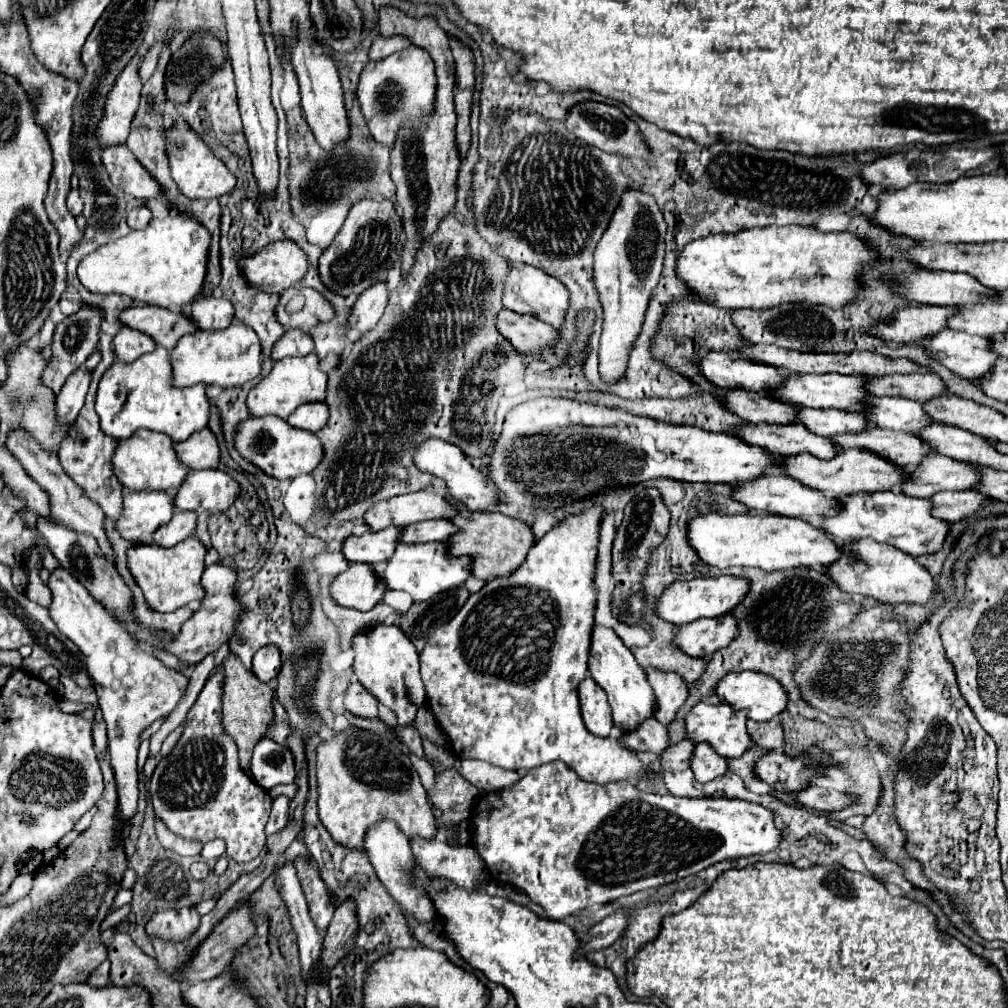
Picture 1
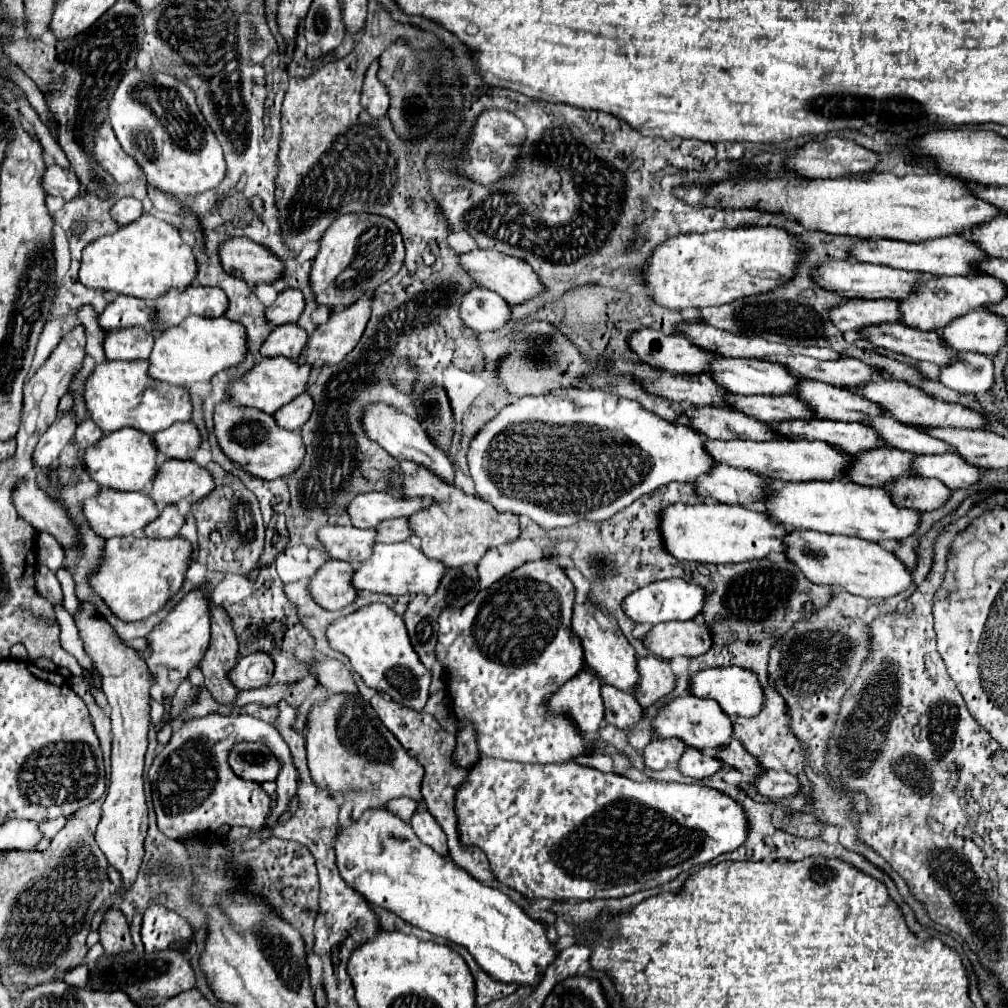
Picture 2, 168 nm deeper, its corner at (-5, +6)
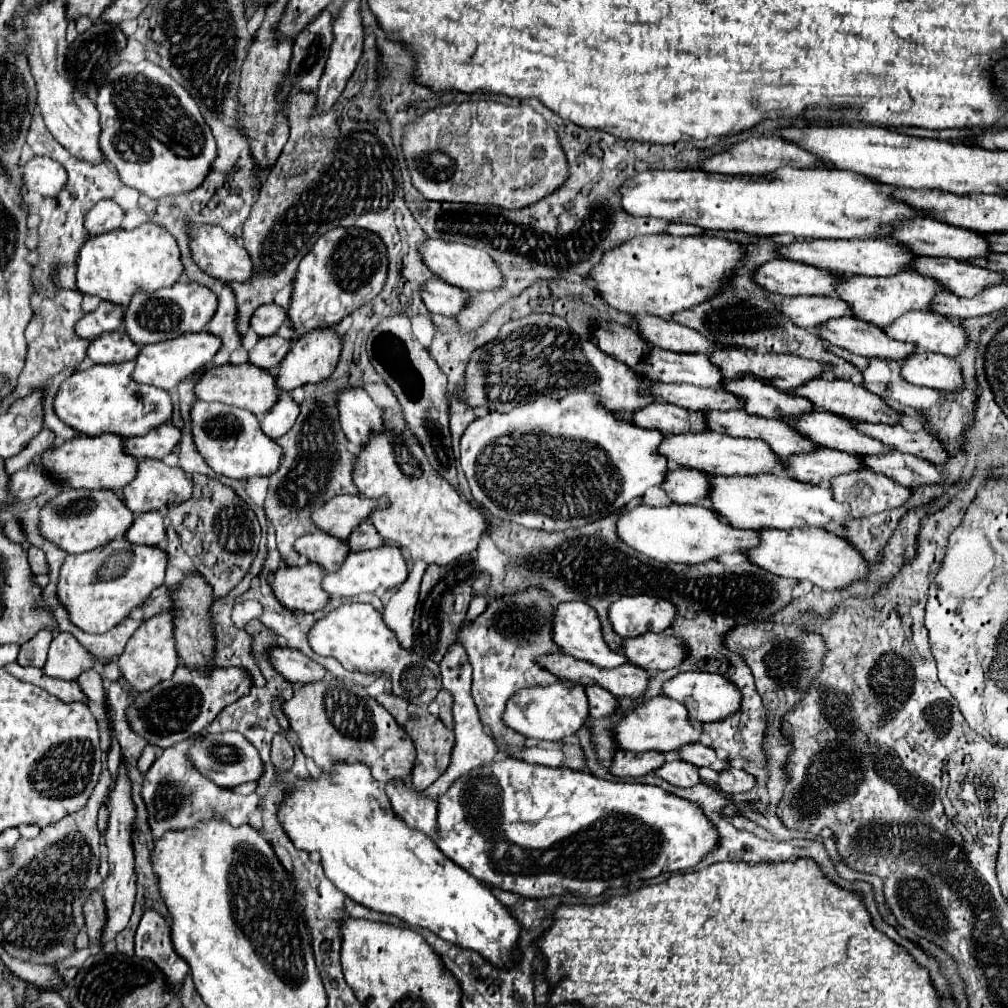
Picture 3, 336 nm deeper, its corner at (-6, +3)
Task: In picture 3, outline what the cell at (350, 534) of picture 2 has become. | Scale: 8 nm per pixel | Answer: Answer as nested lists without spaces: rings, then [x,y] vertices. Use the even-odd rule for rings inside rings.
[[[307,533],[301,535],[295,543],[293,549],[307,557],[311,563],[321,565],[323,569],[327,569],[327,573],[333,573],[335,569],[339,569],[339,565],[343,563],[343,557],[347,557],[349,549],[347,543],[337,539],[337,537],[327,537],[327,533]]]

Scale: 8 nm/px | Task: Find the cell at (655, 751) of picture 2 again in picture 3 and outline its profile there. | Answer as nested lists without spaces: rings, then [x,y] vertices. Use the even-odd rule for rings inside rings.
[[[615,751],[613,763],[607,769],[615,777],[641,777],[659,769],[659,765],[663,763],[665,763],[665,755],[655,751],[645,751],[645,753]]]

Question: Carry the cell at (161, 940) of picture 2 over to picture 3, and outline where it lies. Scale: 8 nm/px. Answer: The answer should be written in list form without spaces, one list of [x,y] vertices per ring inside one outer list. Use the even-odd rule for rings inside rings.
[[[147,911],[135,933],[135,955],[151,959],[165,975],[167,989],[177,989],[189,973],[189,965],[171,945],[171,929],[157,911]]]

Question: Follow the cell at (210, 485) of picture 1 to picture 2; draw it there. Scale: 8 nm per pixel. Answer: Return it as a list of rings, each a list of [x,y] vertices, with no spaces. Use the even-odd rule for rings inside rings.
[[[166,460],[158,478],[152,482],[150,496],[158,506],[178,504],[186,500],[190,504],[200,502],[214,490],[214,476],[204,466],[192,460]]]

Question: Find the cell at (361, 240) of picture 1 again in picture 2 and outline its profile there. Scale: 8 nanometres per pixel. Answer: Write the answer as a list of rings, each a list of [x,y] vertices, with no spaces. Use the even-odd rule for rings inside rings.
[[[342,214],[332,222],[332,226],[324,232],[320,240],[320,250],[314,258],[312,272],[310,272],[310,284],[316,294],[316,300],[326,306],[350,306],[354,304],[362,294],[376,290],[380,284],[384,284],[390,276],[394,276],[402,262],[404,262],[404,242],[398,226],[394,220],[386,216],[376,216],[376,214]]]

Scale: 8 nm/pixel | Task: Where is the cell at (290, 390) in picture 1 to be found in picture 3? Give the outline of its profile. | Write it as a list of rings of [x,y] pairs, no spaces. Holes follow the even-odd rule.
[[[241,363],[241,365],[221,365],[215,369],[207,369],[199,381],[195,383],[195,397],[199,401],[219,401],[225,405],[233,405],[245,411],[251,411],[253,415],[261,417],[263,413],[267,413],[271,409],[271,405],[275,405],[277,397],[279,397],[279,389],[275,385],[273,375],[269,375],[265,369],[259,369],[251,363]]]

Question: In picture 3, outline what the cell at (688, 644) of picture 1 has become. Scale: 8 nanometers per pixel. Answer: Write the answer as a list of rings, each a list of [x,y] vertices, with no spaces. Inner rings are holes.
[[[645,633],[643,637],[625,639],[621,653],[627,657],[627,663],[655,673],[677,667],[683,661],[685,649],[683,641],[669,633]]]

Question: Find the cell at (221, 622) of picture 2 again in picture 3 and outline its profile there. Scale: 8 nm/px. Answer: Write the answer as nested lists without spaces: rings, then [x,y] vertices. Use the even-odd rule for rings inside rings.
[[[199,573],[187,575],[181,583],[177,583],[175,589],[171,589],[173,599],[173,621],[175,621],[175,645],[179,657],[187,663],[187,667],[195,669],[209,669],[211,667],[211,645],[213,641],[213,629],[211,629],[211,615],[209,607],[213,601],[213,589]]]

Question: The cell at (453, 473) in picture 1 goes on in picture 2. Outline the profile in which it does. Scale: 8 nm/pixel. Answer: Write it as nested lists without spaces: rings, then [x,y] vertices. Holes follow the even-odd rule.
[[[376,404],[376,406],[370,406],[364,414],[364,430],[372,440],[376,440],[380,446],[384,446],[384,450],[388,450],[394,458],[412,460],[412,462],[428,468],[432,474],[440,476],[444,482],[454,484],[454,476],[456,476],[454,462],[444,454],[444,450],[440,450],[434,444],[430,434],[420,426],[420,422],[414,416],[394,410],[392,406],[386,406],[386,404]]]

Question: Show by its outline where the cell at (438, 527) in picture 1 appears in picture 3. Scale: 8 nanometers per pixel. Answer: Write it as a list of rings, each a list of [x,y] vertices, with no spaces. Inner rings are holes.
[[[369,521],[359,523],[355,533],[351,533],[345,541],[351,551],[365,551],[365,549],[375,549],[383,545],[379,533],[375,533],[375,527]]]

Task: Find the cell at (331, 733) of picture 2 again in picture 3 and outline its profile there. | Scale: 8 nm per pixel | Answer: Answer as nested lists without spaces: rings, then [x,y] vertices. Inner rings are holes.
[[[323,677],[293,691],[293,697],[285,701],[281,709],[287,715],[291,729],[299,735],[299,745],[303,755],[313,759],[319,769],[331,769],[331,765],[337,761],[361,761],[371,769],[373,779],[379,783],[409,779],[411,765],[415,761],[415,745],[411,737],[403,729],[399,729],[395,719],[373,697],[367,695],[365,687],[355,685],[351,681],[339,685],[339,681],[331,681],[331,677]]]

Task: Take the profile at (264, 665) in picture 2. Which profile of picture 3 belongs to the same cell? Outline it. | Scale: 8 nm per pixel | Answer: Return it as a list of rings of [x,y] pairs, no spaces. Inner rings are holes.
[[[187,665],[177,667],[173,679],[161,681],[149,691],[139,693],[127,707],[127,723],[141,735],[149,745],[167,749],[191,735],[201,733],[227,705],[245,697],[251,689],[251,679],[243,669],[189,669]]]

